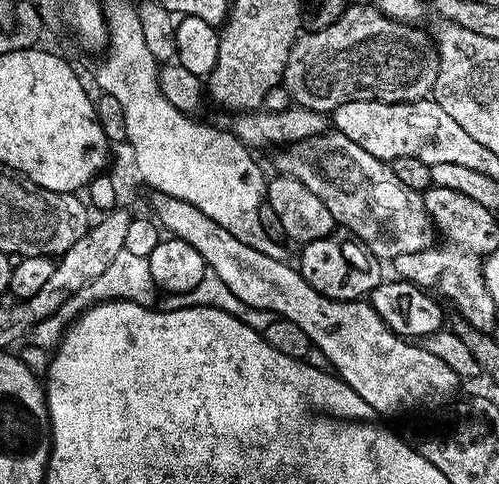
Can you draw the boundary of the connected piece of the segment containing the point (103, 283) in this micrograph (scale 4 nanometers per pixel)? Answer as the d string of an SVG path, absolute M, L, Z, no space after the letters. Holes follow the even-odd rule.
M122 249L116 259L105 269L92 283L88 283L80 291L76 291L66 300L56 313L51 317L46 317L43 321L37 321L33 329L29 330L29 344L40 347L47 351L53 350L58 342L62 340L63 333L66 332L71 321L84 309L96 305L100 301L131 301L150 307L159 300L160 290L152 279L152 267L149 266L148 257L132 255L132 251ZM155 300L155 301L154 301Z

